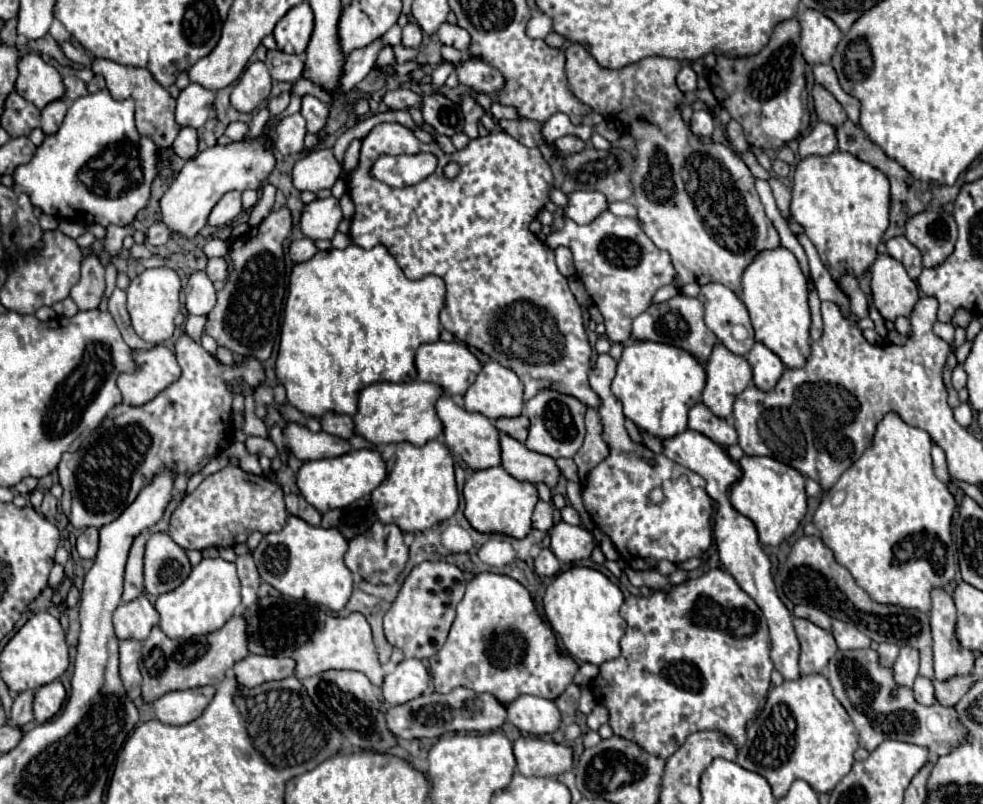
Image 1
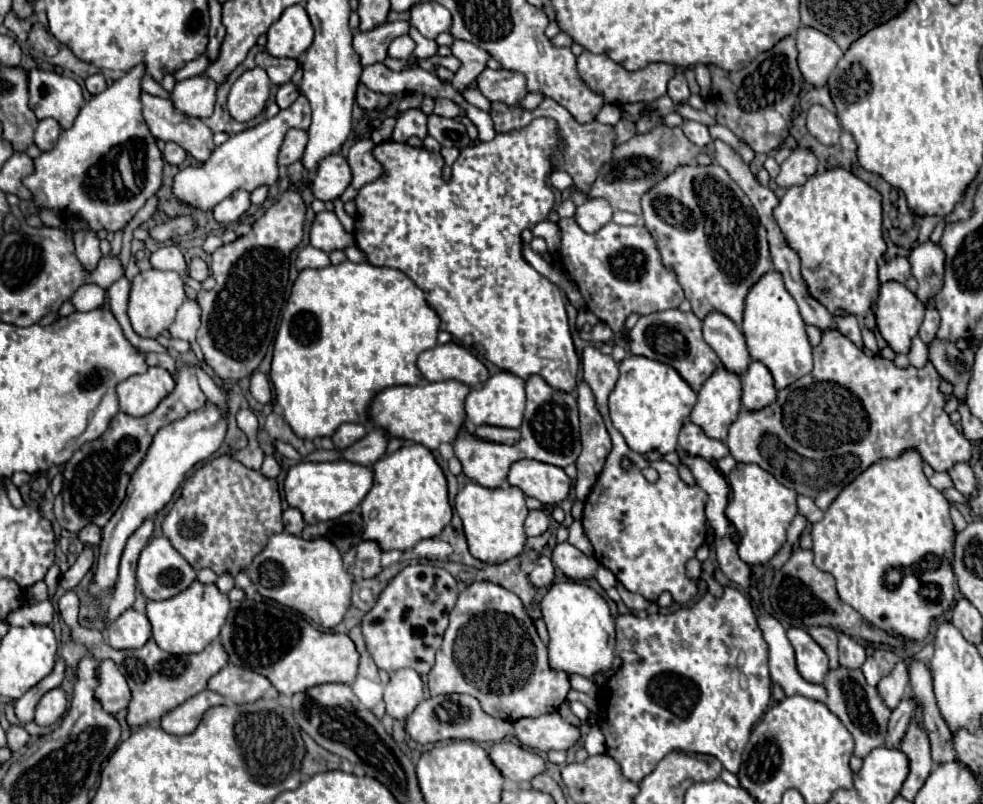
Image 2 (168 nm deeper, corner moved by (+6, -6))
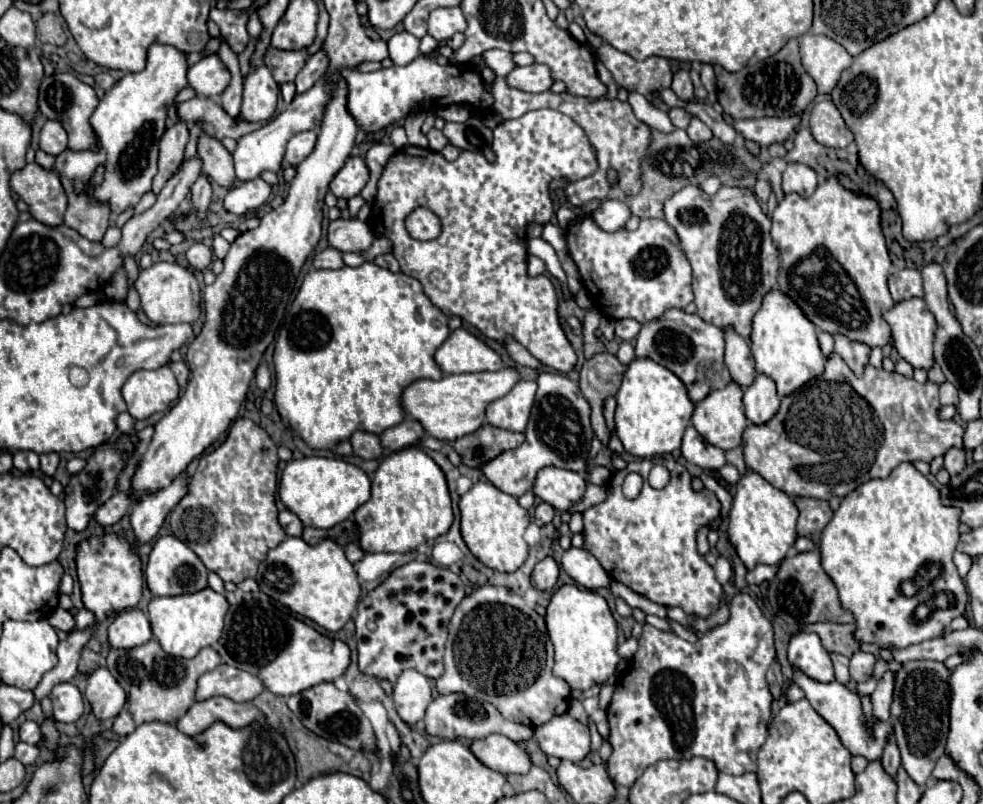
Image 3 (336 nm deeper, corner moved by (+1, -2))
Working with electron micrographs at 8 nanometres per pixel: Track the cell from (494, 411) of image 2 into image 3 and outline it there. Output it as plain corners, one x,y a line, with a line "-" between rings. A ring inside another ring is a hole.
531,380
517,382
507,396
487,406
487,422
497,424
497,428
509,428
511,432
523,432
531,414
535,390
537,384

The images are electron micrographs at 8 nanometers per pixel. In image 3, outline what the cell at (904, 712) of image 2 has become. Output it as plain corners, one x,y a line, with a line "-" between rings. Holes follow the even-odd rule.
891,736
885,752
883,752
883,758
881,758
881,764
883,764
883,770
895,778
897,776
897,770
901,766
901,756
899,756
899,750
897,750
897,744
895,744
895,736

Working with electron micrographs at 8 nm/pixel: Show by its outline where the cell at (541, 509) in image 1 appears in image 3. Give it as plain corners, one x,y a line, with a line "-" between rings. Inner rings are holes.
541,502
535,508
535,516
533,518
535,518
537,526
545,526
545,524
549,524
553,520
553,516
555,516
555,508
551,504
547,504
547,502

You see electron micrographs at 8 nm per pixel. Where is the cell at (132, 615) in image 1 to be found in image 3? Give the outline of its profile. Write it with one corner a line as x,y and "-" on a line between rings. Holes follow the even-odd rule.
123,610
117,614
117,618
109,626
109,644
111,648
131,650
135,646
141,646
153,638
151,624
147,616
137,610

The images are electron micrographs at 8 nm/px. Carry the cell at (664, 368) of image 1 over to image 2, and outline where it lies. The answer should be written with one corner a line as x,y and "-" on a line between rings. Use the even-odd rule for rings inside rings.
628,356
620,362
620,378
610,394
610,418
614,428
624,436
624,440
634,452
646,454
650,450
658,450
660,454
668,454
676,450
678,432
694,404
696,404
696,392
672,366
658,360
650,360
646,356

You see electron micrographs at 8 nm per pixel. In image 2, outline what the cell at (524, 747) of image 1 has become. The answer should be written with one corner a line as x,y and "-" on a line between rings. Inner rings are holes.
498,742
490,748
488,754
504,778
510,778
518,784
530,782
534,776
546,770
546,760
540,754
534,750
524,750
512,742

